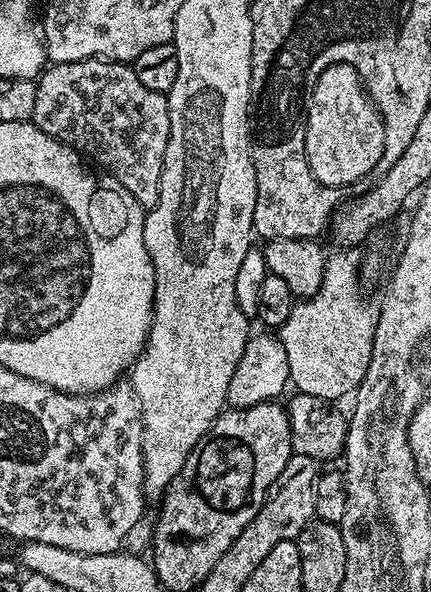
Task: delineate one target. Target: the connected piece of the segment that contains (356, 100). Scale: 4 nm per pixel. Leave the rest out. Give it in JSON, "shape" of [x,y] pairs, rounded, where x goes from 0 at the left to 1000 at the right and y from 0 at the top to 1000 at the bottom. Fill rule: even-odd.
{"shape":[[[770,110],[763,117],[749,118],[738,130],[738,137],[724,147],[724,155],[715,162],[710,174],[710,199],[705,220],[705,257],[712,262],[712,275],[731,302],[756,316],[798,318],[840,299],[849,297],[863,285],[879,280],[891,248],[891,211],[886,193],[861,162],[838,154],[798,154],[798,140],[789,150],[784,137],[784,154],[780,154],[780,127],[798,123],[800,111]]]}

